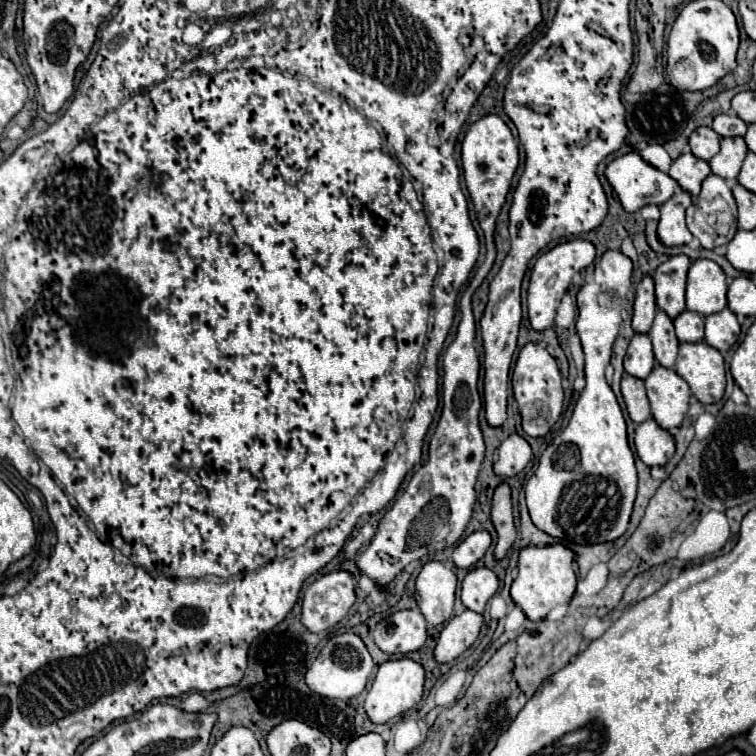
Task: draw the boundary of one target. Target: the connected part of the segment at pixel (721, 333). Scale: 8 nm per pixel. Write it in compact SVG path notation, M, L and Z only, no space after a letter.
M729 308L705 318L705 342L721 354L727 354L727 350L739 340L739 334L741 326Z

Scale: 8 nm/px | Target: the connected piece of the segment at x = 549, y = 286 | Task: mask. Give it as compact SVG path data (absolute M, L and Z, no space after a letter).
M569 240L563 244L557 244L549 252L541 254L531 270L531 282L527 290L527 312L529 322L535 330L547 330L555 324L555 312L557 306L572 283L573 274L587 268L595 260L595 246L589 240Z

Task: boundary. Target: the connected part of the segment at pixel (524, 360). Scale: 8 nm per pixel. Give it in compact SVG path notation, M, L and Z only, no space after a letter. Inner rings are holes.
M537 342L525 344L517 356L511 382L513 382L515 400L519 404L519 412L523 418L525 434L533 438L547 435L559 420L559 414L563 408L563 386L561 386L561 374L555 358Z

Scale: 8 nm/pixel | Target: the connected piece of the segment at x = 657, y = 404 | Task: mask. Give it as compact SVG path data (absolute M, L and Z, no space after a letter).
M655 364L651 374L645 378L645 388L657 424L665 430L679 426L689 408L689 384L685 384L673 368L661 368L661 364Z

